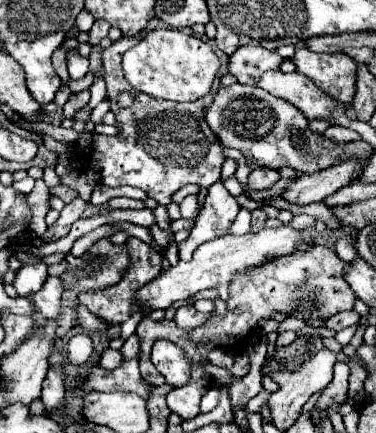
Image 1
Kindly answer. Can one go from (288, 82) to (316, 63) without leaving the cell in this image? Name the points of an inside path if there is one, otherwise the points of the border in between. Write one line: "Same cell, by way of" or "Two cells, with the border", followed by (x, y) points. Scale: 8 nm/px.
Two cells, with the border (296, 70), (298, 70), (298, 73), (302, 73), (302, 75), (307, 75), (316, 84), (316, 87), (327, 92), (328, 95), (335, 99)

